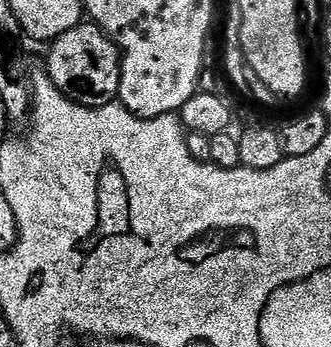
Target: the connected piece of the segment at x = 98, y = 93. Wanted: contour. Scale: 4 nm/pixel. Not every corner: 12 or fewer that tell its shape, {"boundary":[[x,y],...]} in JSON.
{"boundary":[[99,25],[52,40],[46,74],[70,101],[120,93],[120,51]]}

